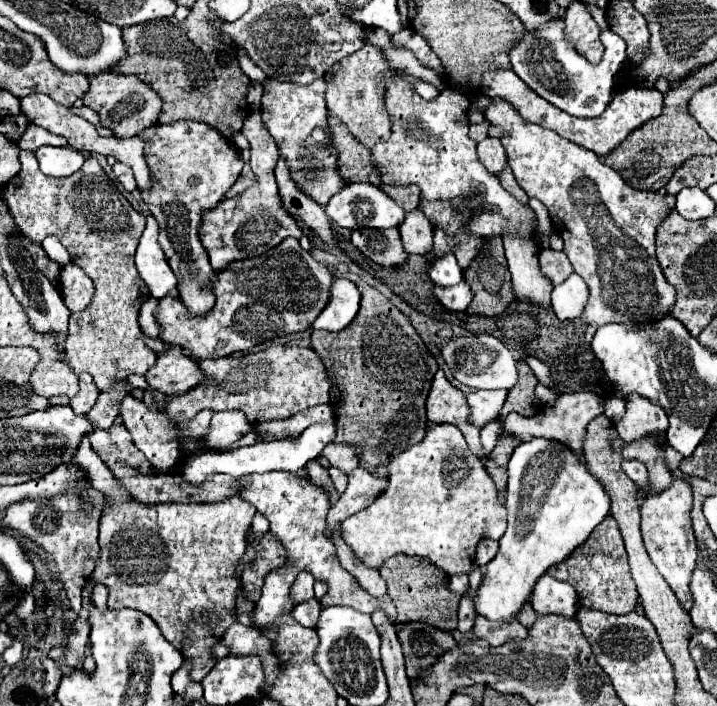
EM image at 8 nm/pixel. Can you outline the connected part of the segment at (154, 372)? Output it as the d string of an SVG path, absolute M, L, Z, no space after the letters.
M170 346L162 352L156 364L146 372L146 382L166 394L182 394L202 380L200 366L192 362L180 346Z

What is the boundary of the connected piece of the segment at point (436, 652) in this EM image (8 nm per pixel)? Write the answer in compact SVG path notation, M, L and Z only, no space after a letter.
M422 622L396 626L398 640L406 658L406 674L410 682L416 682L424 670L430 670L444 652L458 646L450 632L438 630L434 626L424 626Z

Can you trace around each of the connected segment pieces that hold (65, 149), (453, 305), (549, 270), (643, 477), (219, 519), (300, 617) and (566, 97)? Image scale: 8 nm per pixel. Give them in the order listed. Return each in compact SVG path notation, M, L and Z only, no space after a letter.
M40 146L34 154L40 164L40 170L52 178L62 178L62 176L74 174L76 168L80 168L86 160L82 152L78 152L70 146L62 146L62 148Z
M460 282L456 286L450 286L450 288L440 288L436 286L434 288L434 294L436 298L448 308L448 310L454 310L454 312L464 312L472 300L472 292L470 292L470 286L466 282Z
M546 248L540 252L540 266L554 284L562 284L572 274L572 264L570 264L568 256L564 252L556 252L552 248Z
M624 460L624 472L628 476L632 476L632 480L636 480L638 488L646 488L650 484L648 482L648 470L638 460Z
M84 434L84 440L76 450L74 462L88 470L86 474L90 478L90 484L96 490L104 492L106 496L106 508L100 518L98 538L100 560L96 562L96 568L90 578L108 586L108 608L134 608L148 614L158 624L164 638L168 638L168 642L172 642L186 658L192 658L192 680L200 682L214 666L214 660L210 660L212 644L216 644L220 636L224 636L228 624L236 620L232 614L238 590L234 568L246 550L246 532L250 530L254 518L252 506L240 500L238 496L232 496L216 504L144 506L142 502L132 500L132 496L128 496L128 490L120 484L120 480L112 476L110 468L92 450L88 434Z
M316 598L306 600L302 604L298 604L292 612L292 616L306 628L316 628L318 624L318 616L320 616L320 602Z
M556 18L554 22L538 28L536 32L526 32L510 54L510 62L514 72L534 90L538 96L554 104L556 108L576 116L576 118L596 118L604 112L604 100L612 100L614 94L614 74L626 62L626 46L624 40L618 38L610 29L600 32L600 40L604 45L604 58L600 66L592 64L570 64L570 52L566 52L564 40L564 22Z

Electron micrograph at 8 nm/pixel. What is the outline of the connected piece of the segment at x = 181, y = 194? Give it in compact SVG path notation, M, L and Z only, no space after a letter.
M180 120L162 126L154 124L140 132L140 136L146 140L144 154L154 180L152 190L142 192L142 200L148 204L152 216L160 224L160 246L178 278L176 288L182 304L192 316L204 316L216 304L212 288L212 278L216 272L212 270L206 250L198 238L200 212L204 208L214 208L224 198L240 176L242 158L236 154L234 144L202 122Z

